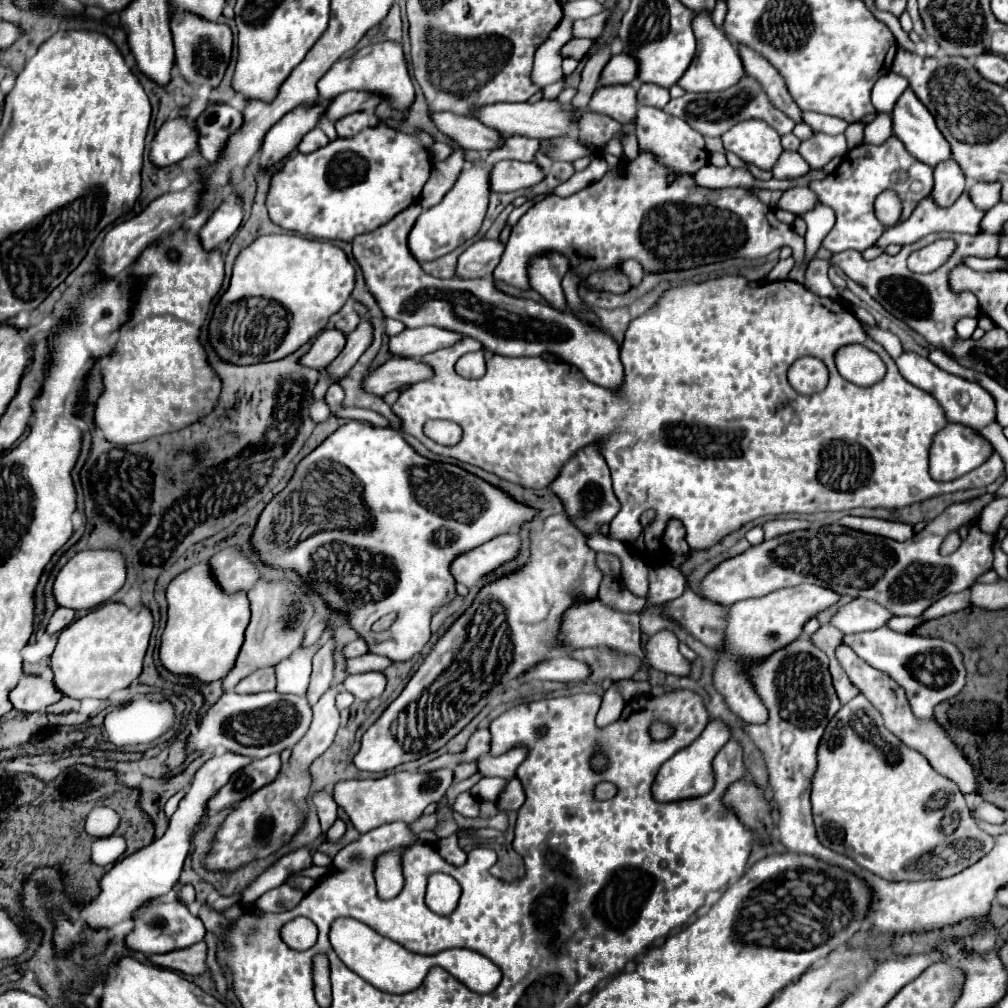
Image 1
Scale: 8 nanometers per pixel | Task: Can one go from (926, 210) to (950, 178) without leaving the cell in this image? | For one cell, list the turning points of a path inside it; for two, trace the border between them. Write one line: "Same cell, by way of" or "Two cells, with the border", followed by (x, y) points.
Two cells, with the border (931, 194), (933, 195), (933, 197), (935, 197), (935, 201), (941, 207), (949, 208), (956, 203), (956, 200), (961, 196), (961, 193), (968, 188)

